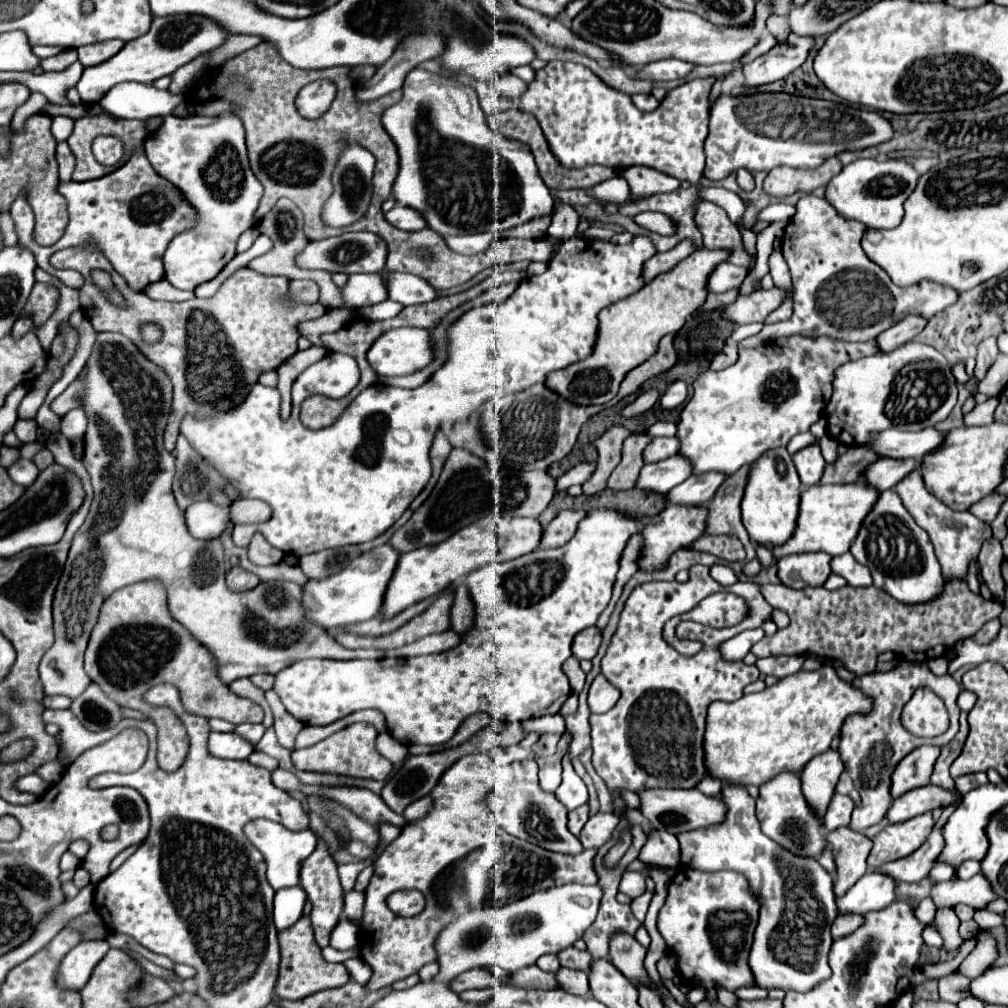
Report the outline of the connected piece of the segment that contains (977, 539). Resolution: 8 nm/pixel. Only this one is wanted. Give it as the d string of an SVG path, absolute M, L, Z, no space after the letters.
M919 471L905 475L905 479L901 479L901 483L895 489L897 489L897 495L901 497L901 501L905 503L905 509L911 513L911 517L929 533L931 543L935 547L935 555L943 569L943 577L945 579L953 579L953 577L965 579L969 561L973 557L977 557L983 541L991 537L991 525L977 519L969 511L953 511L945 503L941 503L937 497L933 497L925 489Z

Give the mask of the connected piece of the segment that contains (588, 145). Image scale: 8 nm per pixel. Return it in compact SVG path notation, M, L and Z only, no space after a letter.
M551 61L539 69L535 81L529 83L517 103L499 99L497 93L483 83L475 85L475 93L487 123L491 115L509 107L533 113L545 139L549 139L549 149L553 149L553 155L557 155L557 161L563 167L605 165L623 171L631 165L645 165L695 185L705 167L703 143L707 135L709 93L715 81L715 77L687 81L681 87L671 89L651 113L639 111L629 95L607 87L587 67L565 61Z

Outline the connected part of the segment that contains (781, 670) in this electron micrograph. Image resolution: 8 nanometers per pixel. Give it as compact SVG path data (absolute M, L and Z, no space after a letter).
M775 655L775 657L765 657L765 659L757 659L757 669L763 673L763 675L775 675L777 679L781 677L787 677L787 675L793 675L801 669L801 655Z

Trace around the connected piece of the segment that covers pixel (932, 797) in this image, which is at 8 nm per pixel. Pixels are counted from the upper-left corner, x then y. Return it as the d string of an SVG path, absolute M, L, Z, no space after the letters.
M925 785L925 787L917 787L897 799L893 799L891 809L887 811L887 819L889 823L899 823L899 821L907 821L911 817L917 817L925 811L937 809L939 805L947 807L949 803L953 803L955 795L953 791L945 791L937 785Z

